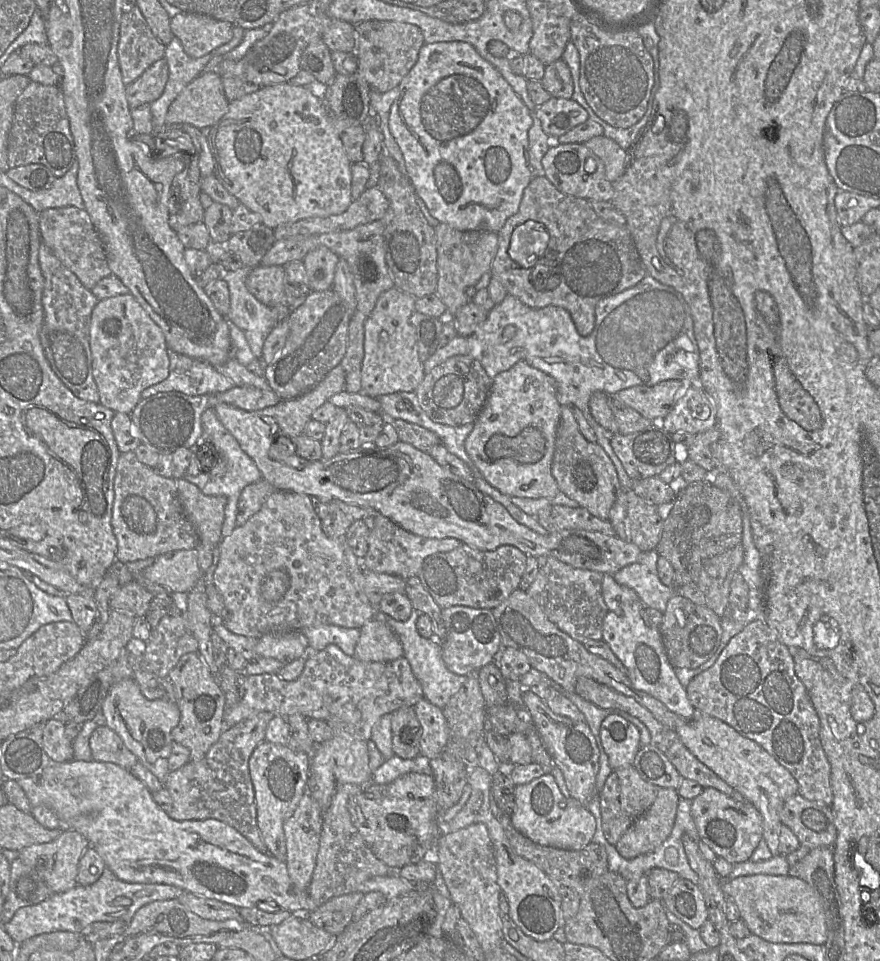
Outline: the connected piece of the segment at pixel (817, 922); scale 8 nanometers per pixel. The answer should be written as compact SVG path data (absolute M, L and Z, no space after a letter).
M756 874L725 879L721 887L736 904L751 934L771 943L825 944L827 929L823 907L814 889L804 880L789 874Z

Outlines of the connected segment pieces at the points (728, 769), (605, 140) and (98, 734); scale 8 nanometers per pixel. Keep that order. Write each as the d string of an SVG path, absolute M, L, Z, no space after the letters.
M699 714L675 731L687 749L752 804L763 818L763 838L772 855L779 855L780 813L786 800L798 794L792 774L755 741L739 734L725 722Z
M605 135L593 137L583 144L602 160L608 181L615 182L625 172L629 150L624 150Z
M107 725L97 727L89 739L92 760L114 763L128 771L138 762L121 737Z

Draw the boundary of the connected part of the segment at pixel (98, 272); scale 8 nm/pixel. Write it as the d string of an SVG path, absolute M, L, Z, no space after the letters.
M63 207L46 209L39 213L41 242L61 263L91 290L101 279L111 275L102 240L85 209Z

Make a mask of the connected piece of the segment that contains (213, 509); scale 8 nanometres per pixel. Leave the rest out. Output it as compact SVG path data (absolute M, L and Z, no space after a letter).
M183 478L176 480L176 483L180 502L199 541L213 546L219 544L227 498L204 495L196 485Z

